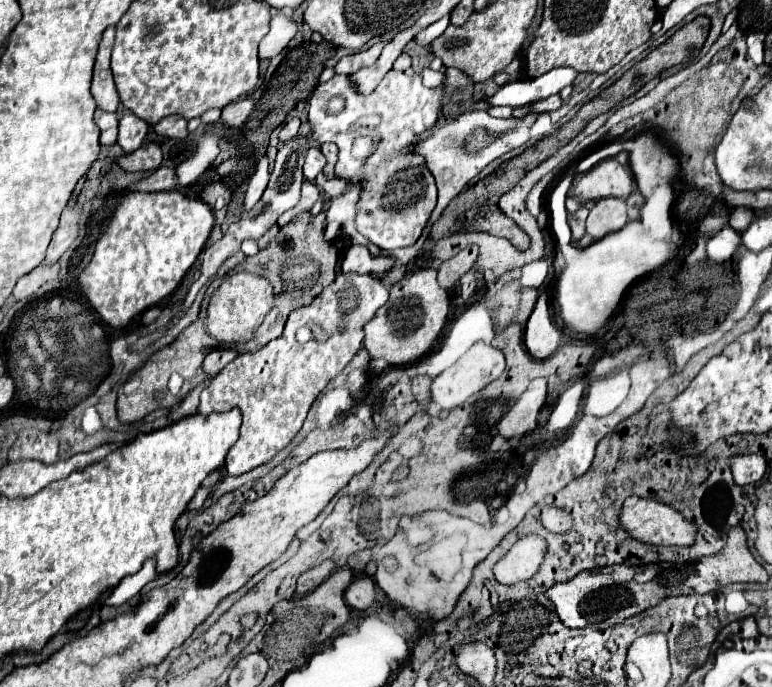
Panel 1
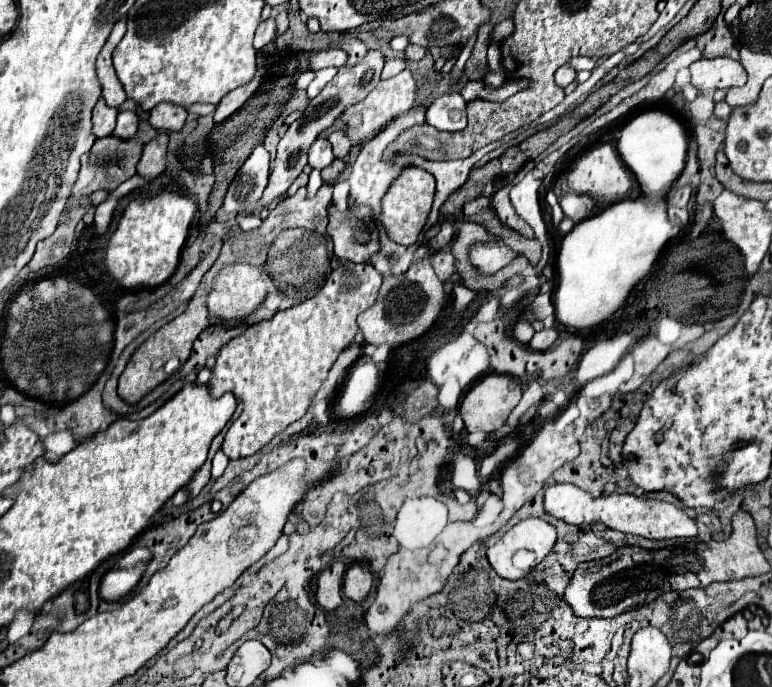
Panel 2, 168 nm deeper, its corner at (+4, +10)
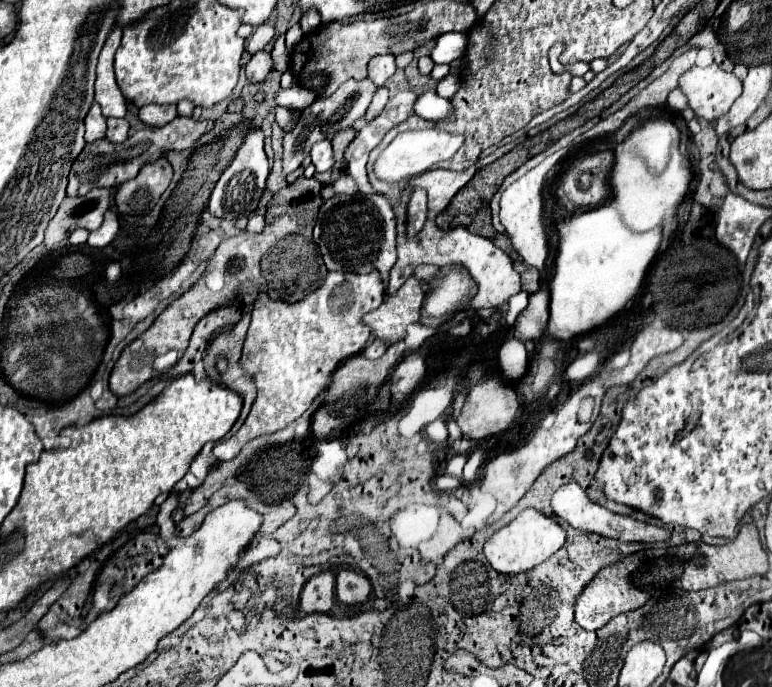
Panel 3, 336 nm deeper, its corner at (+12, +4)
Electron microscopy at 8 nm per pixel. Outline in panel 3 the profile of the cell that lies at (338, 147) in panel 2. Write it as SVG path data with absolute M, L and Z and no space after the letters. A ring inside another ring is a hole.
M352 127L342 129L342 131L338 131L338 133L334 135L334 139L332 139L332 147L334 147L336 157L340 157L340 155L344 153L344 149L350 145L350 141L352 141L354 137L356 137L356 129L352 129Z

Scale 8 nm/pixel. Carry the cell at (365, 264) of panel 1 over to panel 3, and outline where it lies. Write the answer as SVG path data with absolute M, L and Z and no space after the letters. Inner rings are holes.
M336 195L324 201L314 225L314 241L320 247L328 271L370 273L376 269L388 287L388 275L396 263L396 219L390 203L382 195Z

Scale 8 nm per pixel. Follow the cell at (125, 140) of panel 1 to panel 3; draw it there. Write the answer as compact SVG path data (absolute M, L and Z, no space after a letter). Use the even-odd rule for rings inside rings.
M108 119L106 139L110 143L122 143L124 139L128 139L128 121L126 119Z

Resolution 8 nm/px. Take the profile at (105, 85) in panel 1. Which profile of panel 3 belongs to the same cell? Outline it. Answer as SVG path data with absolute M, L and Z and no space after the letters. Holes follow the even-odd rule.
M114 27L108 35L100 59L98 59L98 77L96 77L96 103L102 107L104 117L124 117L126 115L126 99L114 77L114 53L120 45L122 29Z

